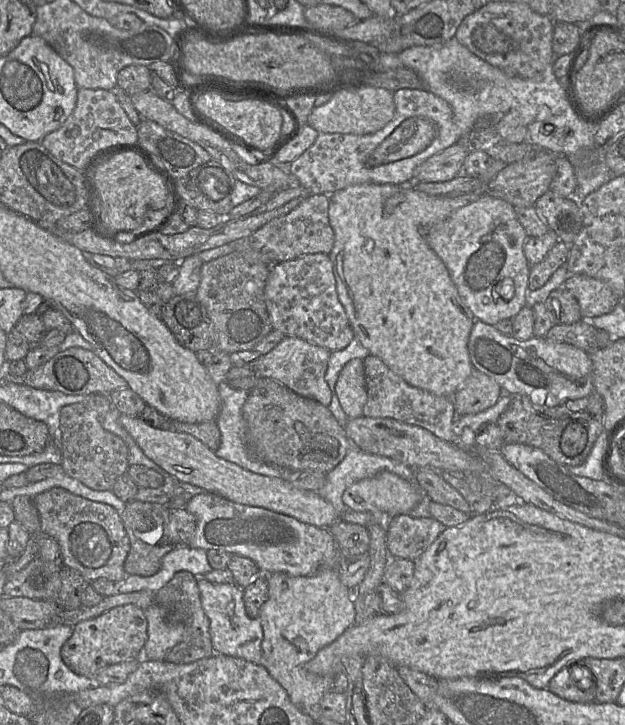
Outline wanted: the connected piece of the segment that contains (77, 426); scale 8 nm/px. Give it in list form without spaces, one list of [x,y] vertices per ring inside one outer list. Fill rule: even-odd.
[[[89,394],[81,402],[60,411],[60,451],[64,472],[96,491],[112,490],[116,480],[127,473],[129,450],[117,435],[105,430],[102,423],[112,408],[109,395]]]

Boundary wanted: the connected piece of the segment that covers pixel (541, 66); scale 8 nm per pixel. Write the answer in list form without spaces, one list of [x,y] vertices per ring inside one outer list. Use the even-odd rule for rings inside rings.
[[[489,2],[467,15],[459,25],[455,38],[470,52],[501,69],[524,79],[540,77],[556,58],[552,49],[554,20],[533,11],[520,2]]]

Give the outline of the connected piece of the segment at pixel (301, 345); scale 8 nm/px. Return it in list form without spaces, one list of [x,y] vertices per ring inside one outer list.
[[[285,337],[266,355],[261,355],[254,367],[259,378],[279,381],[296,394],[315,400],[325,407],[331,403],[331,390],[325,380],[325,373],[331,352],[298,337]]]

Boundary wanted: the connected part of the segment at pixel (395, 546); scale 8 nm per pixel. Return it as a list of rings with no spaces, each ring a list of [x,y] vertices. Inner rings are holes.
[[[392,517],[386,532],[388,552],[393,559],[416,560],[445,528],[447,527],[432,517]]]

